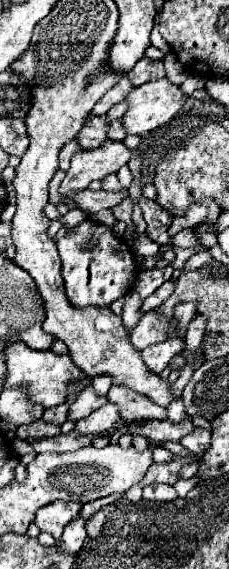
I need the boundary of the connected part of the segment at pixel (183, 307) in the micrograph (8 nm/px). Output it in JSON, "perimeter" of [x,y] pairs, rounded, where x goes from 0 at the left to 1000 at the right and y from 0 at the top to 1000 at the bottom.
{"perimeter":[[[795,531],[769,545],[760,545],[760,555],[786,562],[786,576],[795,576],[795,587],[812,583],[821,576],[821,566],[838,562],[838,555],[856,552],[856,534],[838,531]]]}

